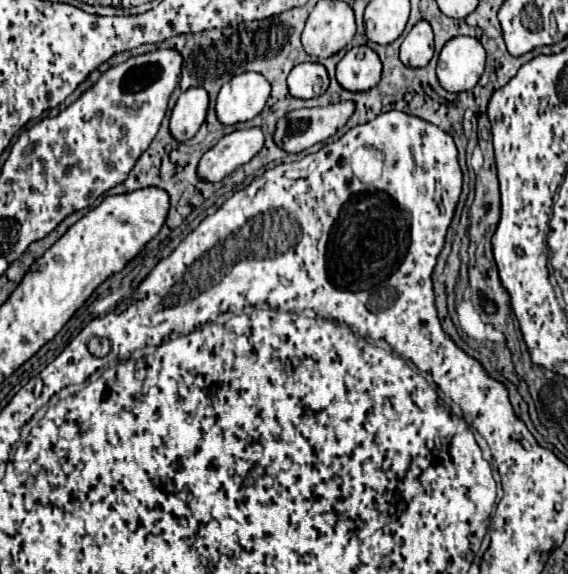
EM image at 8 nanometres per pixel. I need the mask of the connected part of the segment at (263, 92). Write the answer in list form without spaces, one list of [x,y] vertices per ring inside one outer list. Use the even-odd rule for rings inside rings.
[[[244,72],[226,82],[218,94],[216,114],[222,124],[240,124],[262,112],[270,96],[268,80],[258,72]]]

